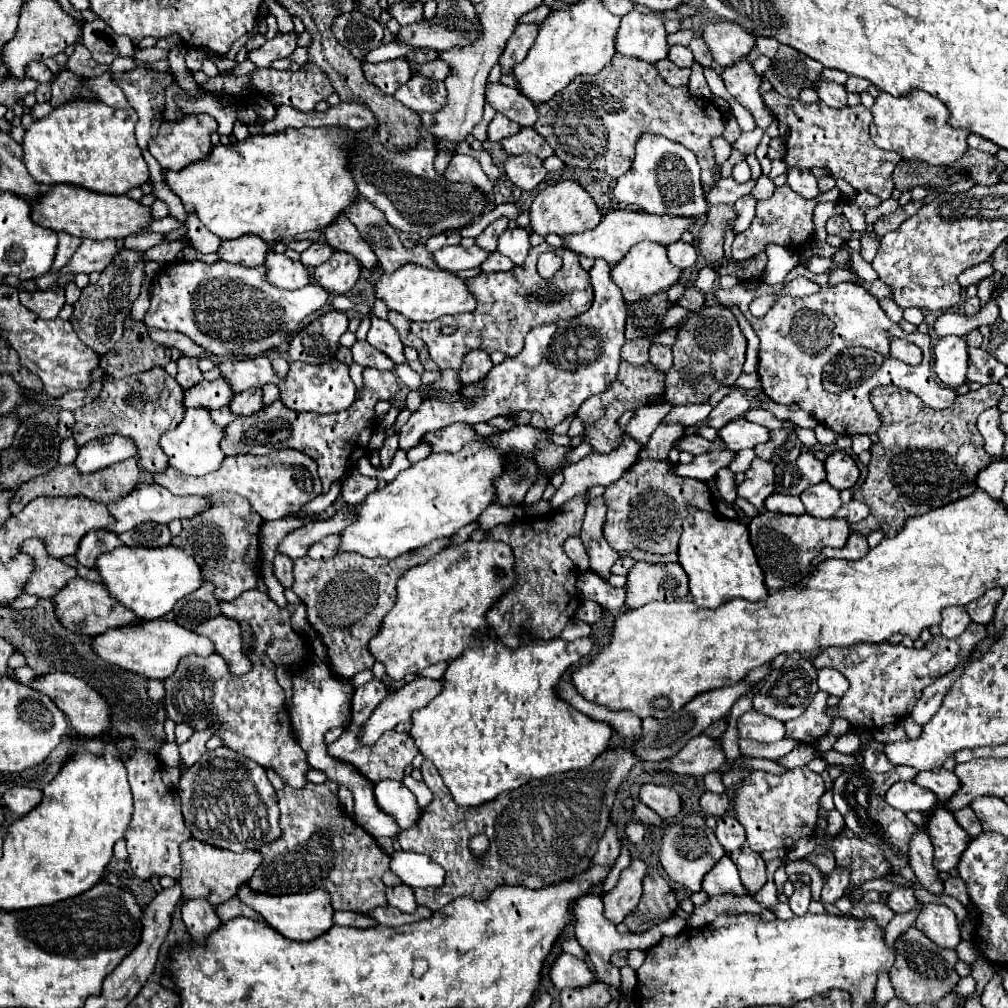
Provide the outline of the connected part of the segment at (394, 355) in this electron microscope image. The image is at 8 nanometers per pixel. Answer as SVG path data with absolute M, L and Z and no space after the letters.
M372 316L372 328L368 330L368 342L376 350L380 350L386 356L390 356L390 360L394 364L408 364L419 375L424 372L424 367L419 361L409 362L404 358L404 344L400 342L400 336L398 336L396 328L388 320Z

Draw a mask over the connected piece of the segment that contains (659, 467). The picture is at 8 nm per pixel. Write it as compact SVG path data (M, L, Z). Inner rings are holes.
M640 460L632 464L632 468L626 470L620 480L606 486L604 502L608 508L604 536L610 548L616 552L676 552L682 536L682 522L690 510L708 510L710 514L718 514L710 486L702 480L674 476L674 464L670 460Z

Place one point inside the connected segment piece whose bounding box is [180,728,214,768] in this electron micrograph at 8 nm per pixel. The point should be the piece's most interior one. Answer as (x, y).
(190, 752)

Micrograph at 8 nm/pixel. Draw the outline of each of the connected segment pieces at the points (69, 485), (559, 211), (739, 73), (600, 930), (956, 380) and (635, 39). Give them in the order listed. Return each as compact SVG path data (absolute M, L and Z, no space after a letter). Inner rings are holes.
M134 458L130 460L122 460L118 464L112 464L110 468L104 468L102 472L92 472L92 474L80 474L76 470L74 464L68 464L68 466L56 466L54 470L50 470L48 474L44 476L38 476L34 480L28 480L26 484L22 484L16 492L14 492L14 498L10 502L10 512L12 514L18 514L30 500L34 498L40 498L40 496L86 496L90 500L96 500L96 502L102 502L106 506L114 504L116 500L120 500L122 496L130 494L132 488L136 488L138 484L138 464Z
M562 180L558 184L544 188L542 192L538 192L538 196L530 206L530 226L532 226L532 232L540 236L548 236L548 234L570 236L576 232L596 228L600 220L602 220L602 212L598 210L590 194L578 182L572 182L572 180Z
M740 60L726 68L722 72L722 80L726 84L726 90L744 106L752 112L756 126L768 128L774 122L774 116L766 110L762 96L760 96L760 84L762 76L754 72L750 60Z
M586 894L582 898L576 900L574 904L574 934L576 934L576 940L580 942L582 948L586 948L592 964L596 966L596 974L600 978L600 982L608 984L608 986L614 986L618 990L622 990L622 980L620 980L620 968L616 968L612 964L612 954L618 952L618 950L650 950L654 948L654 944L658 944L662 938L666 936L676 936L678 932L682 932L686 928L686 920L682 920L680 916L672 916L668 920L664 920L662 924L656 924L652 926L648 932L632 932L632 934L620 934L616 930L614 924L610 924L610 920L606 920L604 916L604 904L602 904L602 896L600 894Z
M946 336L934 346L934 372L950 388L958 388L966 382L968 352L964 338Z
M628 12L622 16L622 26L616 36L616 52L624 56L636 56L650 64L668 56L668 42L664 30L664 18L658 12L642 14Z

